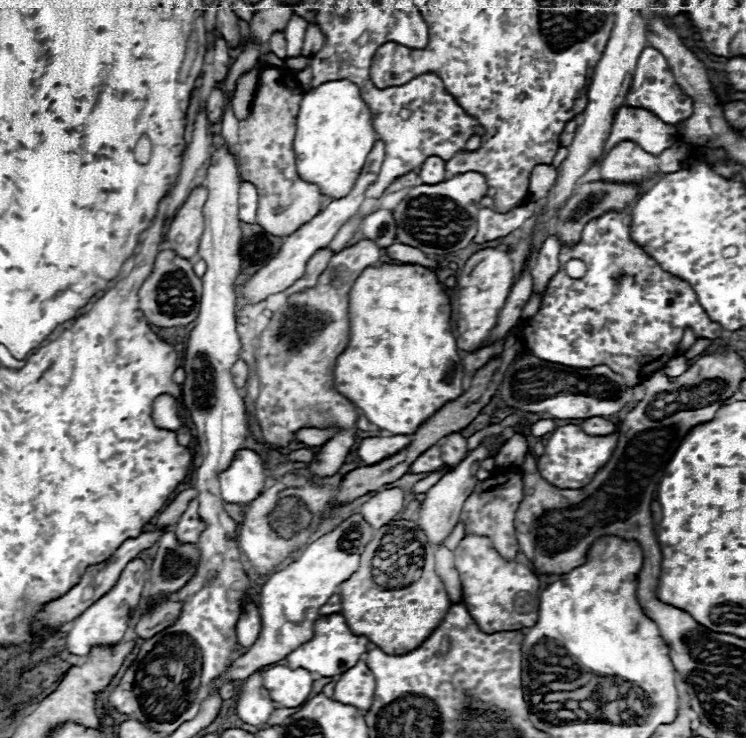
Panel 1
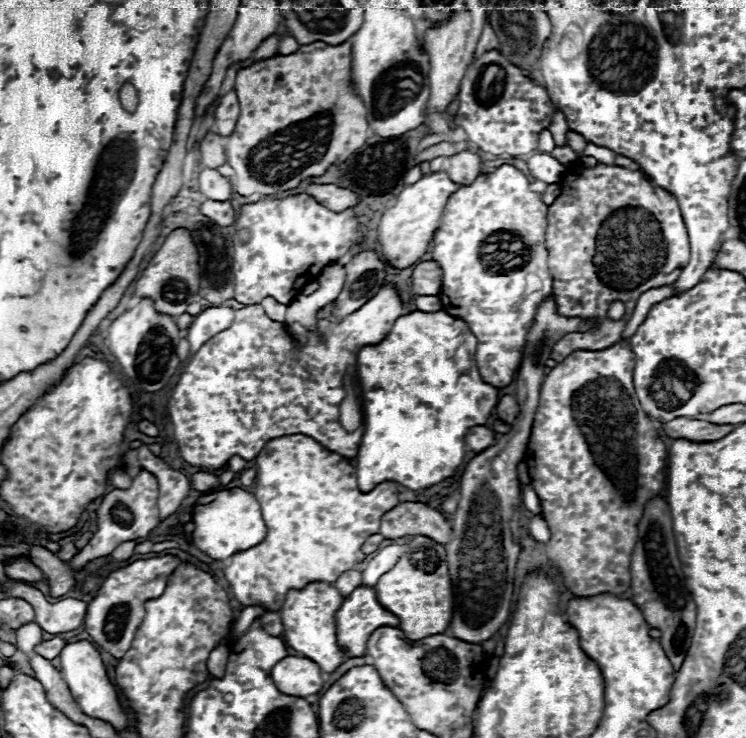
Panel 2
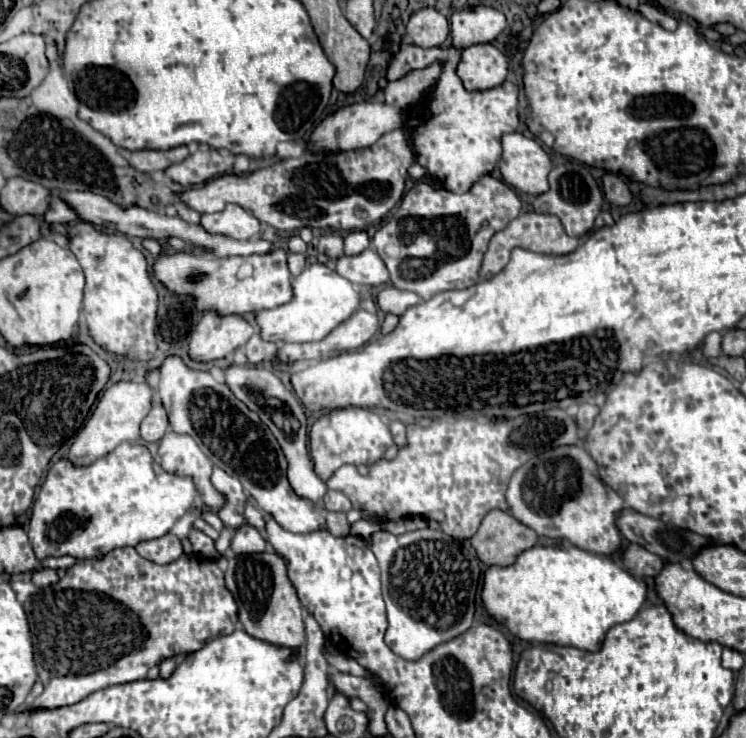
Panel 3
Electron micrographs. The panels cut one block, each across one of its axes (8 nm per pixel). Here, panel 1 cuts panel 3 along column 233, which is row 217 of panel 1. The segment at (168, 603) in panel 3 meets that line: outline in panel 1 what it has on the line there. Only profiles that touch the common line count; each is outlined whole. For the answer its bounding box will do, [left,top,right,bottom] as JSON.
[522,208,722,384]

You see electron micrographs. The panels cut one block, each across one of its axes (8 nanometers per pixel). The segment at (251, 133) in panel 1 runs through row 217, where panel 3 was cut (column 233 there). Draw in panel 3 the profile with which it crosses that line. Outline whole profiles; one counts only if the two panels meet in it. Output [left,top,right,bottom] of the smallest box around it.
[152,248,292,314]

